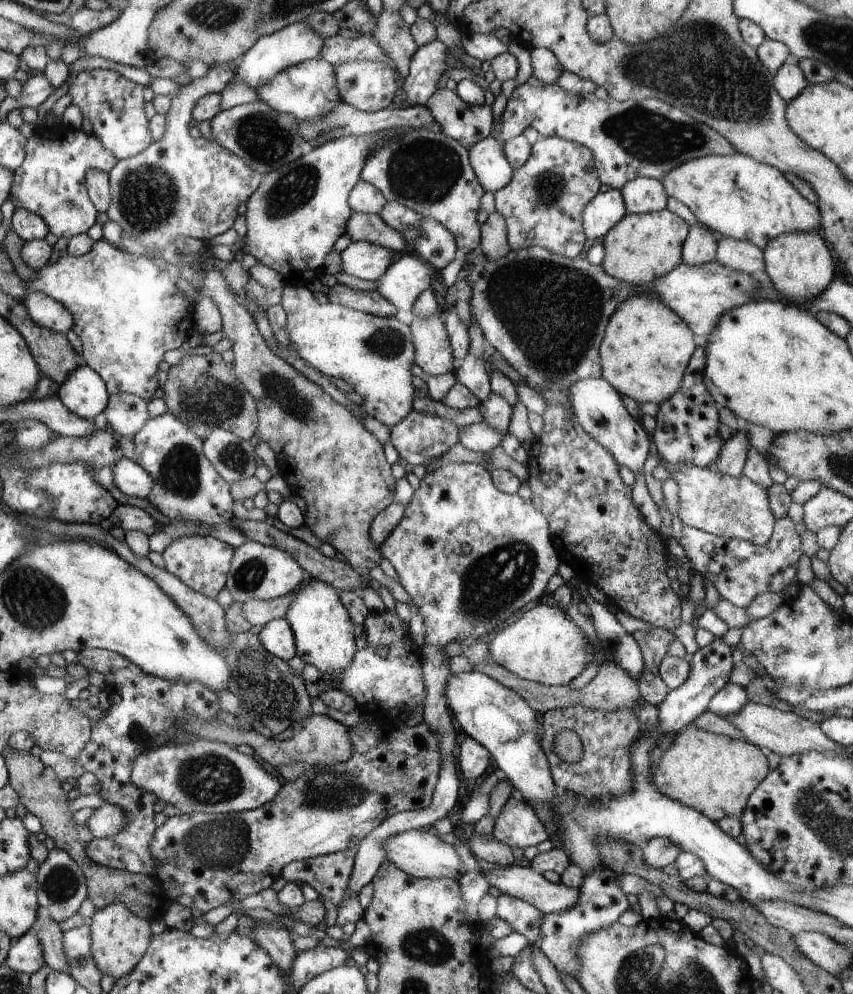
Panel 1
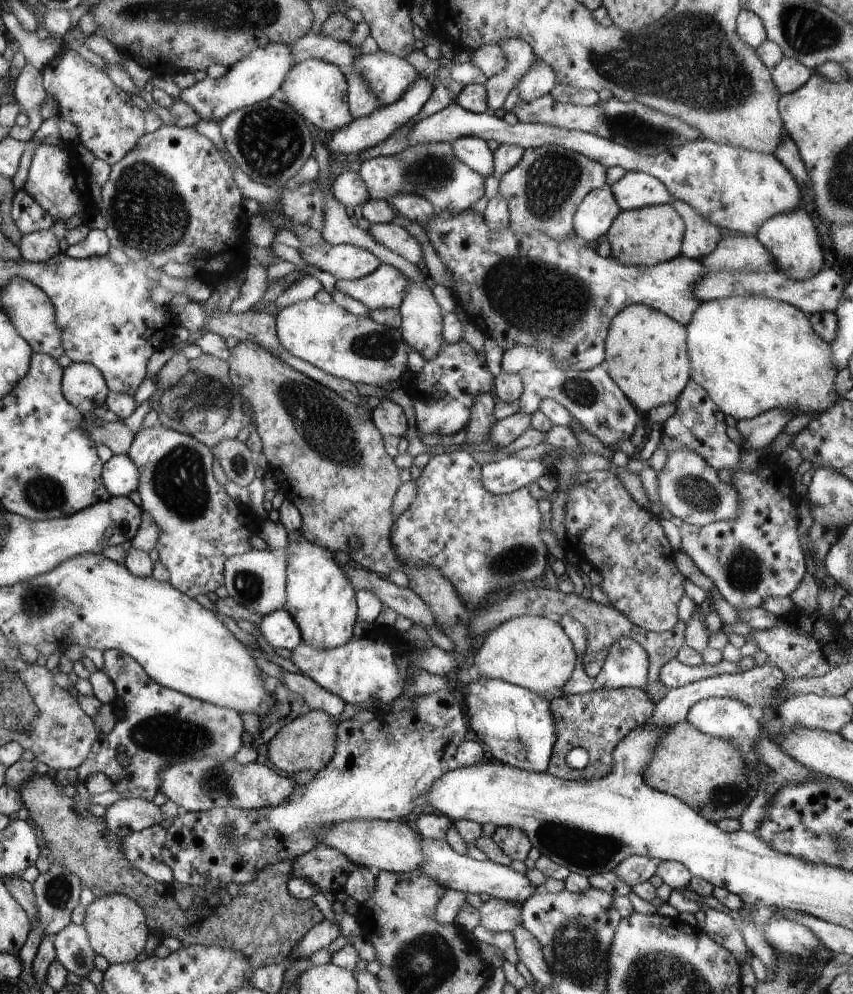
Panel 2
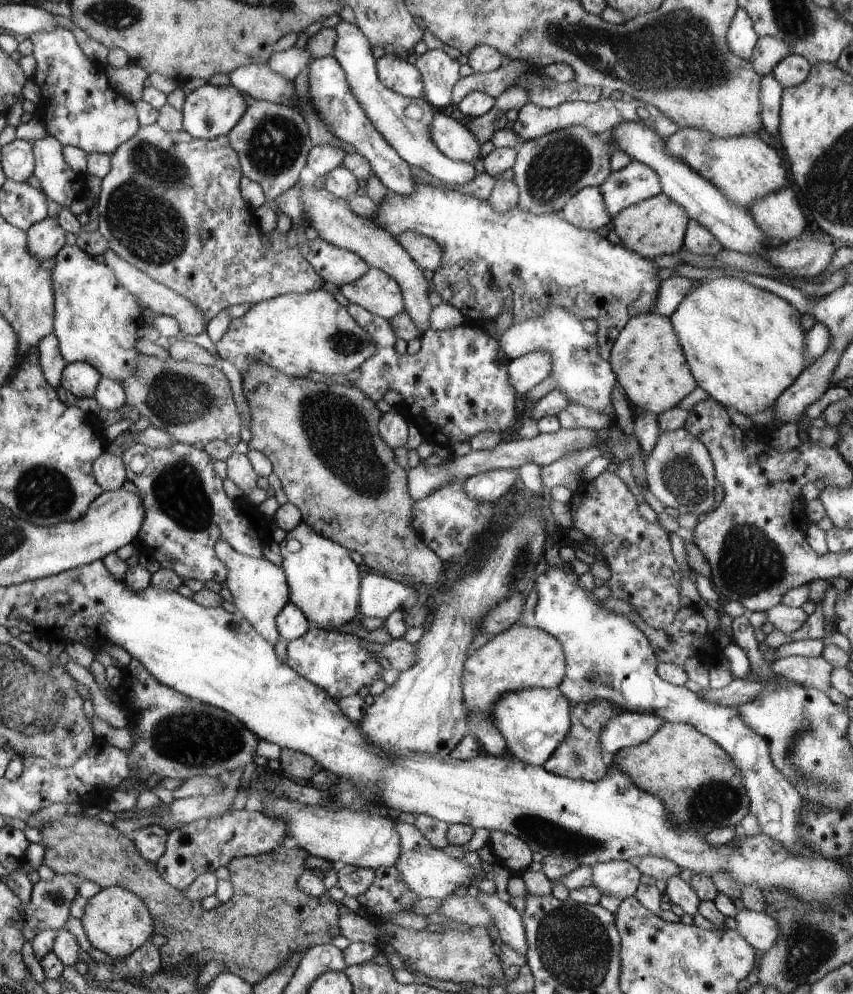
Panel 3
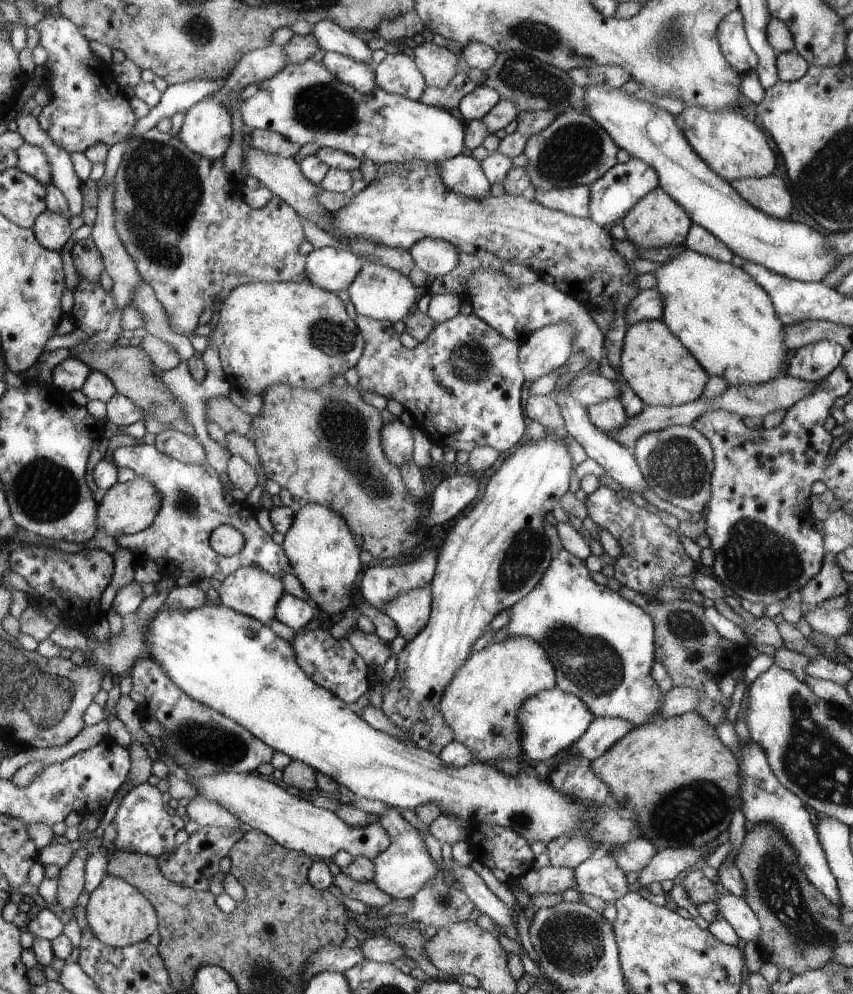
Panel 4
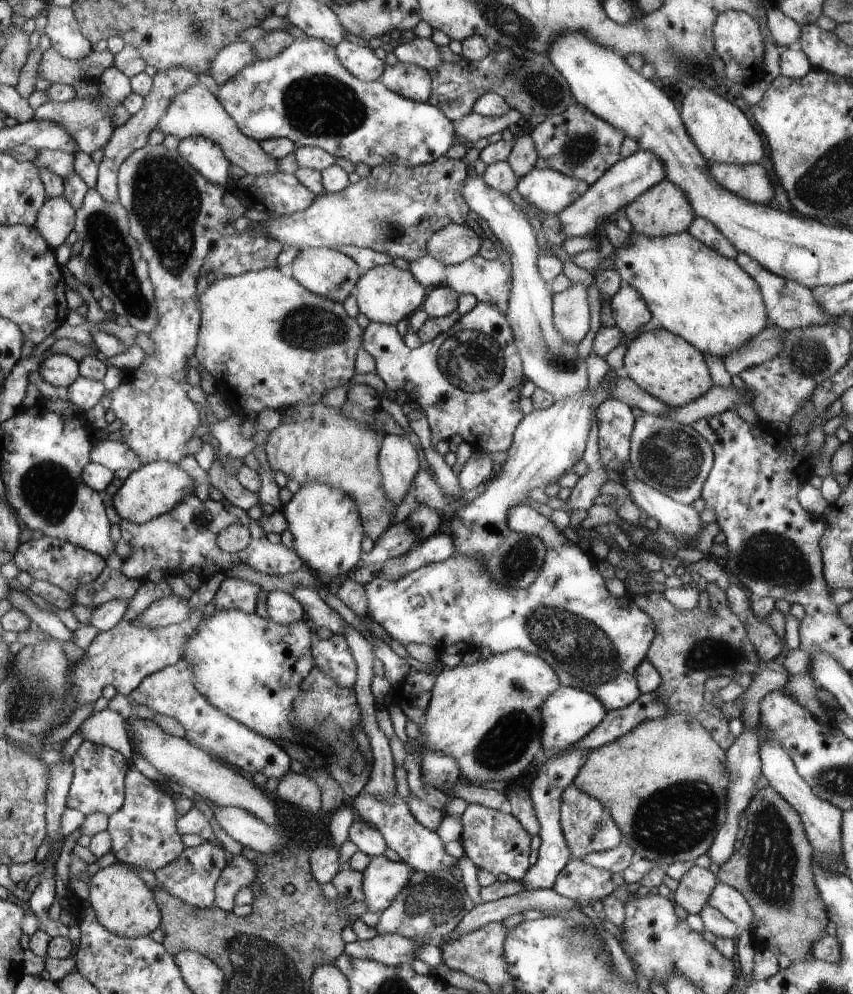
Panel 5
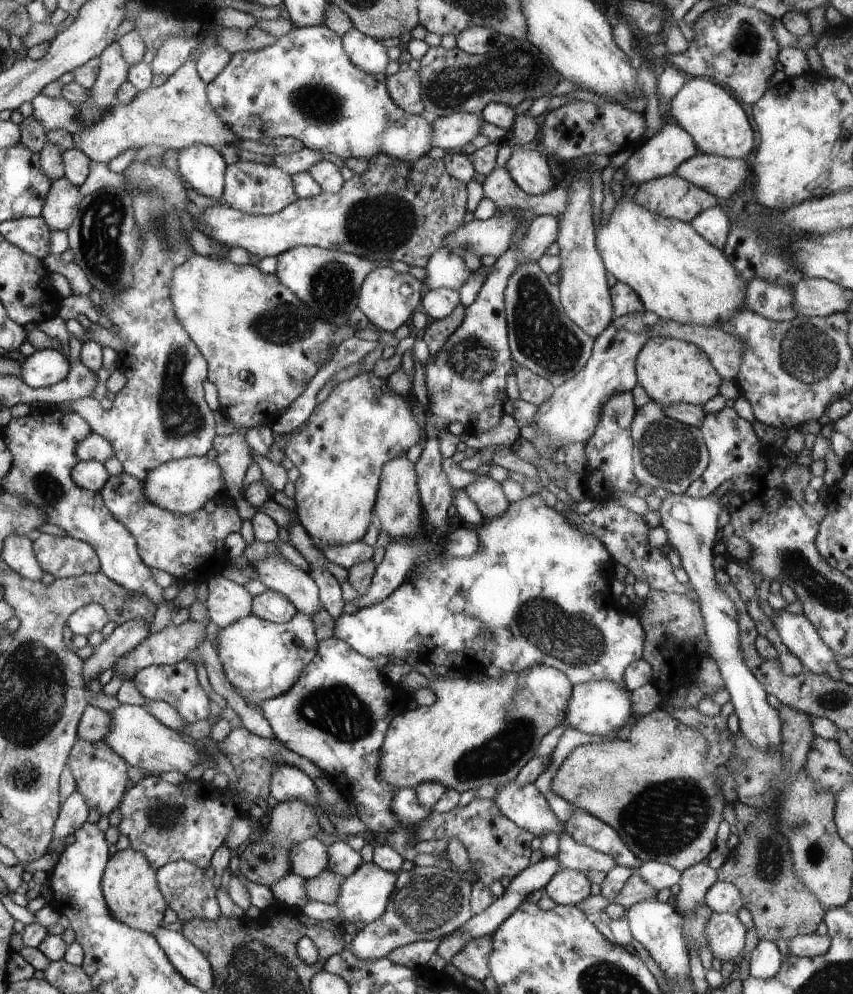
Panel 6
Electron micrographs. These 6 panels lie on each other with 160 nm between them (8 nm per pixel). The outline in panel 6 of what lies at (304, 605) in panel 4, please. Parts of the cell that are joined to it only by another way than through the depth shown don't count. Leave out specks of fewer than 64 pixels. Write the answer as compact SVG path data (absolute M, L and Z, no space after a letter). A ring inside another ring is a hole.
M267 589L254 598L253 614L272 623L286 623L292 621L299 611L286 596Z

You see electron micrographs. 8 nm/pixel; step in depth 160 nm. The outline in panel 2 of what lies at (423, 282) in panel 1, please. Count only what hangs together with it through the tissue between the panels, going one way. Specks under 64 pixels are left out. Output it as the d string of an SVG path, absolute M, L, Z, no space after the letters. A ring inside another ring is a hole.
M383 264L368 277L360 278L357 280L336 280L336 290L340 290L342 294L350 296L358 302L362 302L370 311L371 310L384 310L388 308L398 309L407 295L407 279L398 268Z

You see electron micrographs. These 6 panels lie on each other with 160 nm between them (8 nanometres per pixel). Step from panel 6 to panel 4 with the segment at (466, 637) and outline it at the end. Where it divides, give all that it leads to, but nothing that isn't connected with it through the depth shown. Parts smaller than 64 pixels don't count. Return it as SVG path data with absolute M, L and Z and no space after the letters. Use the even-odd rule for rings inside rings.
M545 523L546 534L548 535L551 545L551 561L548 568L544 571L541 581L534 589L531 590L522 600L519 600L515 605L512 605L508 609L510 614L510 622L506 626L508 630L508 636L521 636L530 637L536 639L547 651L551 658L554 670L556 672L557 687L563 690L565 693L577 696L581 701L585 702L588 710L592 711L595 717L618 717L621 719L629 720L633 722L635 726L643 725L654 721L661 713L662 699L665 691L663 691L658 683L654 680L651 670L652 665L655 663L655 644L654 644L654 630L652 617L644 612L639 606L632 604L629 600L626 600L619 591L613 591L609 587L599 585L592 580L591 573L586 567L586 563L575 556L572 556L560 542L560 537L556 526ZM431 586L400 593L385 605L386 613L396 623L399 635L410 642L427 626L433 604Z

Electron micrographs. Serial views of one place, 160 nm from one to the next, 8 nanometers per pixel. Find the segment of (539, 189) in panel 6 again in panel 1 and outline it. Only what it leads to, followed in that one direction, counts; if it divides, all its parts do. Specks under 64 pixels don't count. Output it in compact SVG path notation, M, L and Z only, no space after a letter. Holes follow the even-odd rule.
M620 189L599 192L583 210L585 235L592 240L603 239L608 231L627 213Z

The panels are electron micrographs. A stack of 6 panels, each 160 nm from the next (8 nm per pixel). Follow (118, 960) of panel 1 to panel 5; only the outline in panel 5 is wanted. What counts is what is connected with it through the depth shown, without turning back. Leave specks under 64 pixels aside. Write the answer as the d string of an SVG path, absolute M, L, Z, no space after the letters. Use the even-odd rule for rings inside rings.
M117 861L111 866L101 868L90 880L88 901L99 922L112 934L122 938L149 936L162 925L163 914L156 903L155 894L137 872Z

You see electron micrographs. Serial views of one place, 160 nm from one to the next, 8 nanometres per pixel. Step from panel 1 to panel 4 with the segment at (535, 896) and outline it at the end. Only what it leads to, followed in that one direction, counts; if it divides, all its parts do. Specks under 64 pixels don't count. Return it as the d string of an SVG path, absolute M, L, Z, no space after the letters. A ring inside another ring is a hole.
M389 807L390 810L380 816L381 825L391 837L391 844L374 859L374 881L384 892L394 898L411 899L419 890L422 890L441 872L440 866L432 859L422 834L400 815L401 810Z

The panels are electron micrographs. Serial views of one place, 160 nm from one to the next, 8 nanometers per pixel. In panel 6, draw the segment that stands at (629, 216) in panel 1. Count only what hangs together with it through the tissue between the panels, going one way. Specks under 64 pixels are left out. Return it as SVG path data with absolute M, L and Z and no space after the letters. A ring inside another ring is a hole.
M672 174L640 183L634 202L664 218L690 223L704 210L717 206L717 197Z

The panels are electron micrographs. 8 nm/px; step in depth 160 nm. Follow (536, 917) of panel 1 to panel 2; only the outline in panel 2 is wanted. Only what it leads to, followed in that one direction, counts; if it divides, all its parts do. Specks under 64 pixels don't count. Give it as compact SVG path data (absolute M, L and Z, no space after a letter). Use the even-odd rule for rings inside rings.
M490 898L478 908L481 915L480 926L492 930L492 932L504 932L514 930L516 926L521 926L522 916L520 907L509 901Z

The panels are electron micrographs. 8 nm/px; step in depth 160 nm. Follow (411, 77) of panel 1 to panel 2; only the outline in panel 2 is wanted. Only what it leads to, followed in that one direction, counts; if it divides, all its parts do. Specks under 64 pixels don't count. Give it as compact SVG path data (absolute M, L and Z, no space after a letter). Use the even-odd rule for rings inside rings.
M420 75L420 80L398 102L382 106L376 112L372 112L370 116L355 119L346 129L340 129L332 134L326 144L328 152L330 154L340 154L340 156L358 154L365 149L377 146L378 143L382 143L422 110L435 90L435 86L432 84L433 82L430 82L426 76Z

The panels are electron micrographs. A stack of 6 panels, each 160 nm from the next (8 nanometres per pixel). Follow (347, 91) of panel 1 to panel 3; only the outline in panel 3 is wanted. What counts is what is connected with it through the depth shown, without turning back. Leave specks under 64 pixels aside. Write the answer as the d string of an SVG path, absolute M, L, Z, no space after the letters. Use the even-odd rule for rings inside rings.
M385 53L375 65L378 78L386 88L408 98L423 96L423 80L414 60Z

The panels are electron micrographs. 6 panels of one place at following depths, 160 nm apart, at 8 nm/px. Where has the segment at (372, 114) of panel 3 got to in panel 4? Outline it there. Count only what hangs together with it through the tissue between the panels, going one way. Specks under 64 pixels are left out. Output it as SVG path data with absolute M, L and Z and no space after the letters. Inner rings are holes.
M322 20L314 23L312 35L316 37L322 50L332 51L348 58L359 60L361 63L372 62L372 50L368 43L352 31L344 30L340 25L333 23L331 20ZM460 154L436 164L439 164L439 177L448 189L469 197L490 195L491 182L485 177L481 162L473 157Z

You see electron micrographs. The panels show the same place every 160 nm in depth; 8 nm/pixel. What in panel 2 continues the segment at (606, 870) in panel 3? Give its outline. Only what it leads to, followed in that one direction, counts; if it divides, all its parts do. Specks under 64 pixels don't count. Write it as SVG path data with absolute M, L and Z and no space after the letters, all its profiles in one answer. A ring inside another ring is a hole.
M630 856L623 862L620 862L612 872L614 876L628 884L630 888L648 881L656 875L656 868L660 866L658 858L648 858L648 856Z

